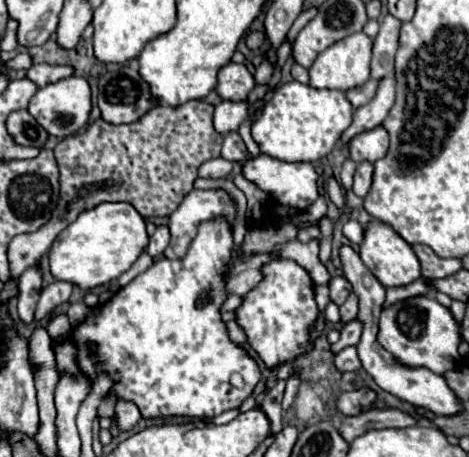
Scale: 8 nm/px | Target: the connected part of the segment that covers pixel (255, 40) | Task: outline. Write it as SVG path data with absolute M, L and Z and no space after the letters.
M250 32L250 34L246 36L246 46L248 46L250 50L262 48L264 42L266 42L266 34L264 34L264 32Z

